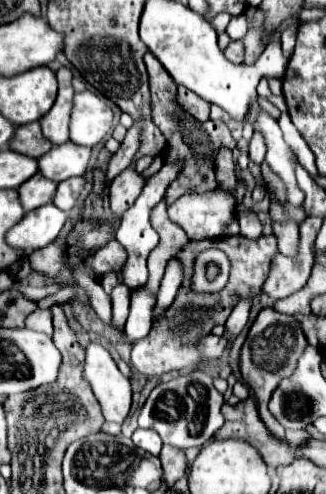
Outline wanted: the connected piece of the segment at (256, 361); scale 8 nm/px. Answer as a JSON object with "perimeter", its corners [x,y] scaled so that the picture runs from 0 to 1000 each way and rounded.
{"perimeter":[[[816,621],[816,626],[798,630],[798,638],[785,642],[779,658],[767,662],[761,686],[755,686],[748,702],[742,702],[742,719],[736,719],[742,763],[748,763],[755,779],[779,791],[779,800],[791,808],[791,832],[798,832],[804,852],[859,889],[871,885],[871,864],[822,832],[822,812],[828,812],[834,796],[847,791],[847,783],[859,779],[859,771],[890,763],[908,751],[914,727],[926,723],[939,702],[945,702],[945,690],[939,690],[939,678],[926,670],[920,650],[908,650],[908,642],[896,642],[896,638],[853,634],[834,621]]]}

